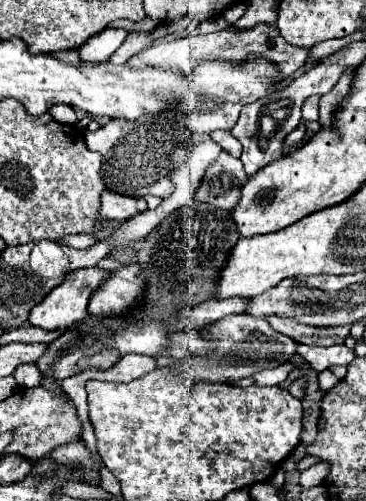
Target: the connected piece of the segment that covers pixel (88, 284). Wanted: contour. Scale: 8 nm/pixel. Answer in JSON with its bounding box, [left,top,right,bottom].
[28,268,108,330]

